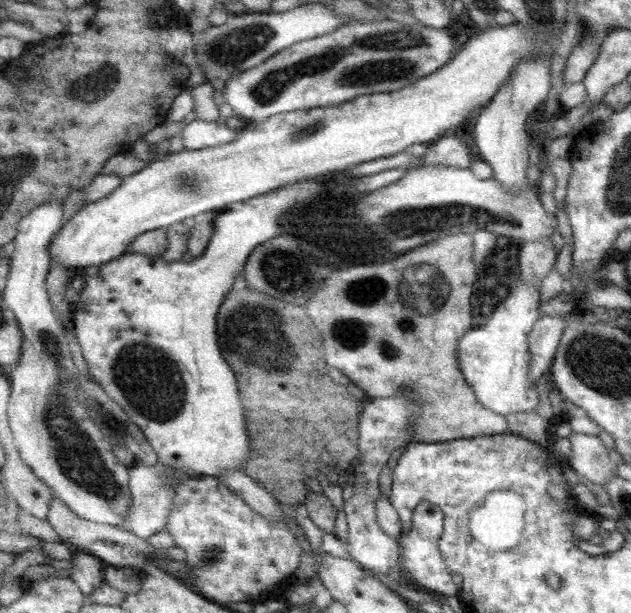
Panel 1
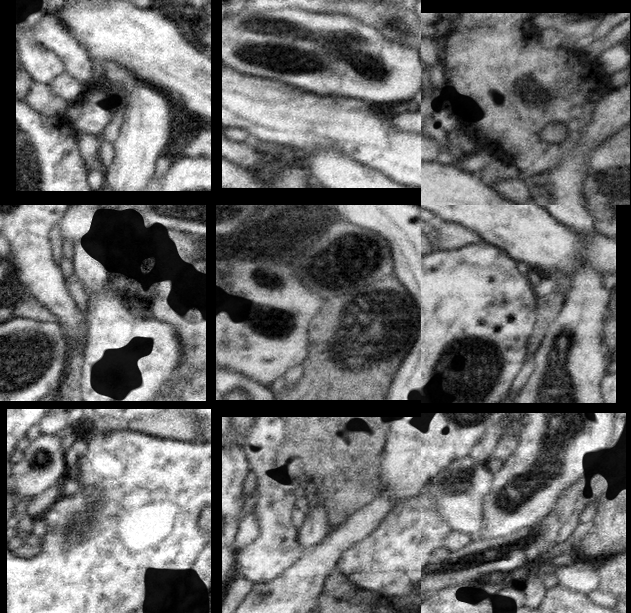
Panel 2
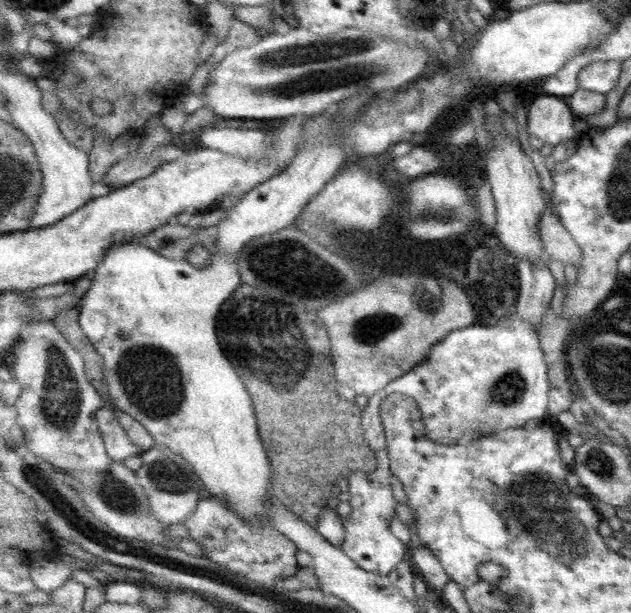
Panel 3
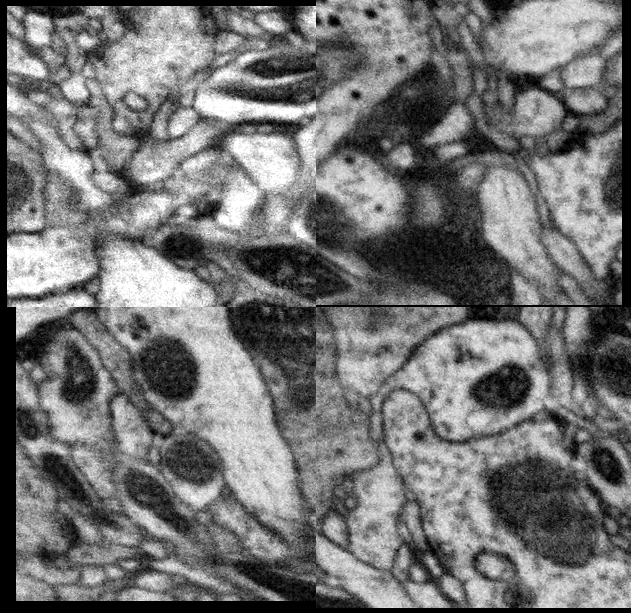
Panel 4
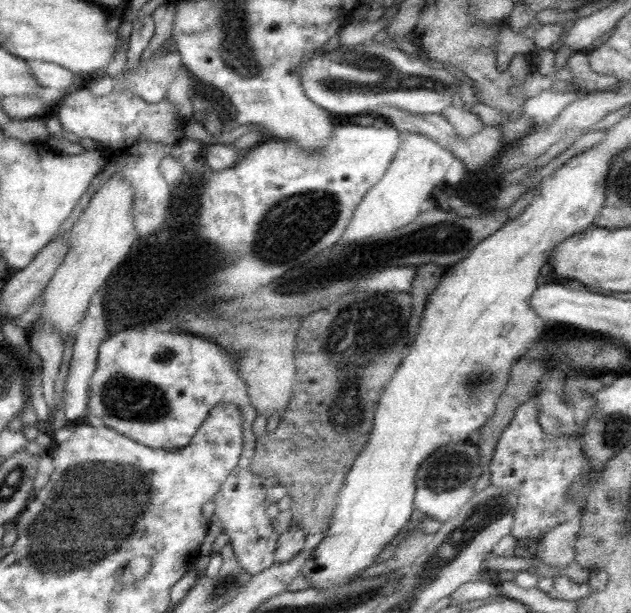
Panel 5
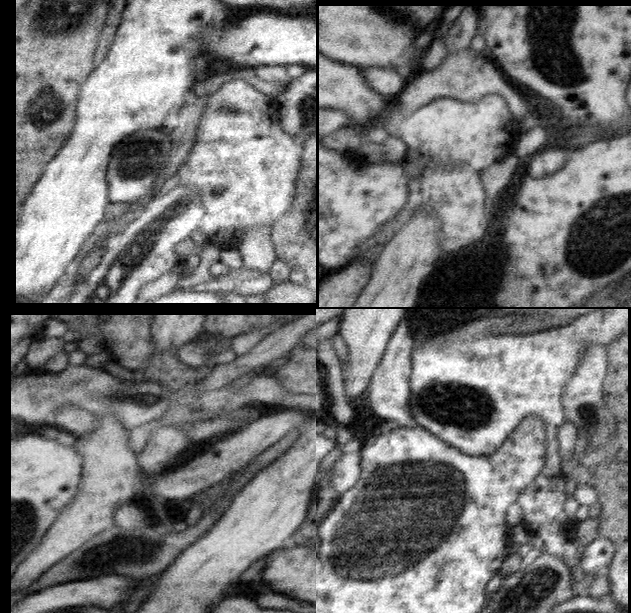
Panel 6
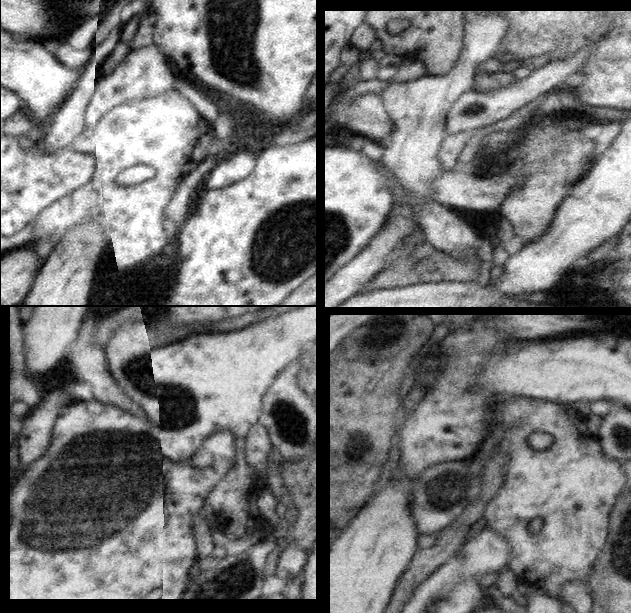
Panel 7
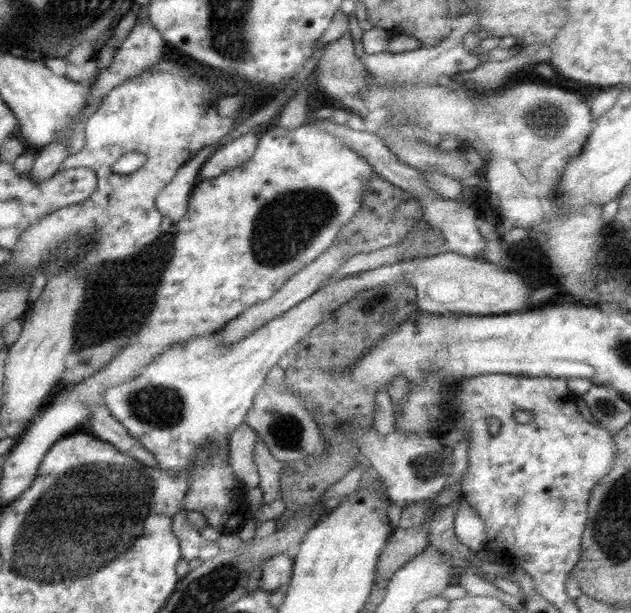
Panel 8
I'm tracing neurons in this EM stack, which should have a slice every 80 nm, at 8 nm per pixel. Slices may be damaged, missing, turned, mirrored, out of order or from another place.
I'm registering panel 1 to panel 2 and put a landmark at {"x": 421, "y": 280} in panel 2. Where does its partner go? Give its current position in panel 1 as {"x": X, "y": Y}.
{"x": 193, "y": 286}

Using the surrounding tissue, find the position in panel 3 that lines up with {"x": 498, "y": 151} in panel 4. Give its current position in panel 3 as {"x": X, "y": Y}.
{"x": 508, "y": 153}

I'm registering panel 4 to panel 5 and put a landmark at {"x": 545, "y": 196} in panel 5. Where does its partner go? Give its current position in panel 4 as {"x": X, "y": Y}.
{"x": 91, "y": 201}

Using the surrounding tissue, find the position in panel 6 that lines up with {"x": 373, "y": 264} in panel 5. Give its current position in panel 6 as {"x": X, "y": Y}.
{"x": 68, "y": 579}

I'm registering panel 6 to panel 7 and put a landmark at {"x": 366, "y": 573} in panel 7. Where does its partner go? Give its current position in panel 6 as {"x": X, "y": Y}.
{"x": 51, "y": 239}

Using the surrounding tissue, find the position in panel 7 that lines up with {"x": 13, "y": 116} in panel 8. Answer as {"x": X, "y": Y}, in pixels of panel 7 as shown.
{"x": 12, "y": 99}

